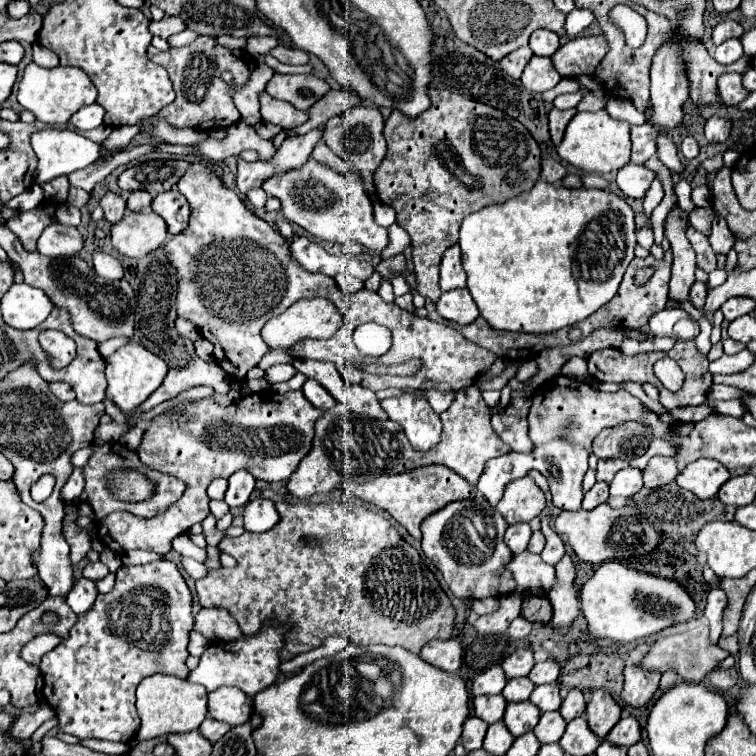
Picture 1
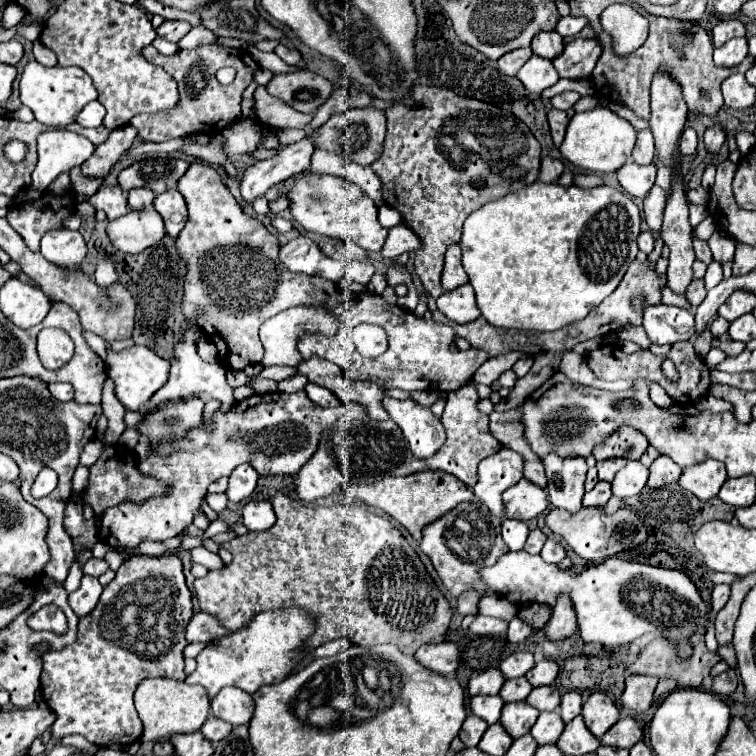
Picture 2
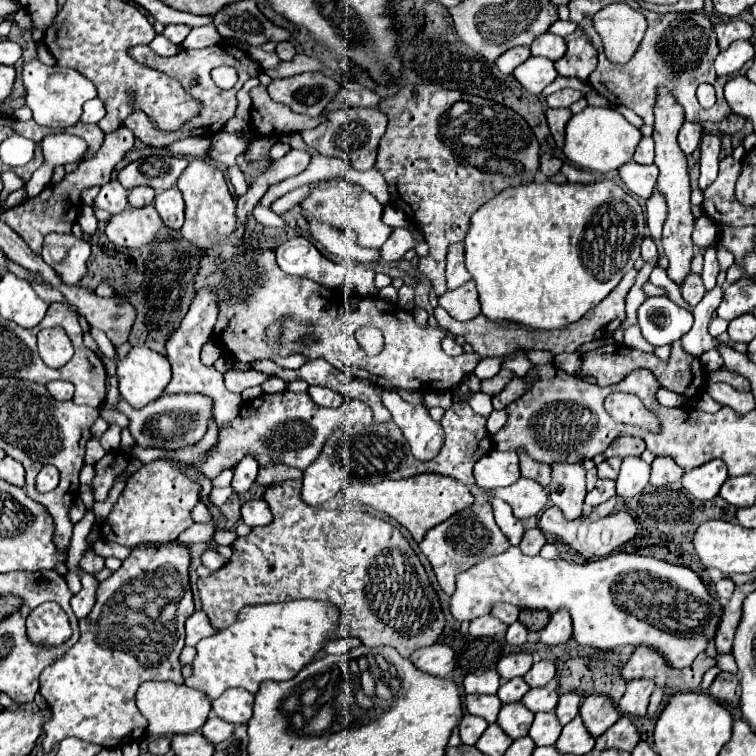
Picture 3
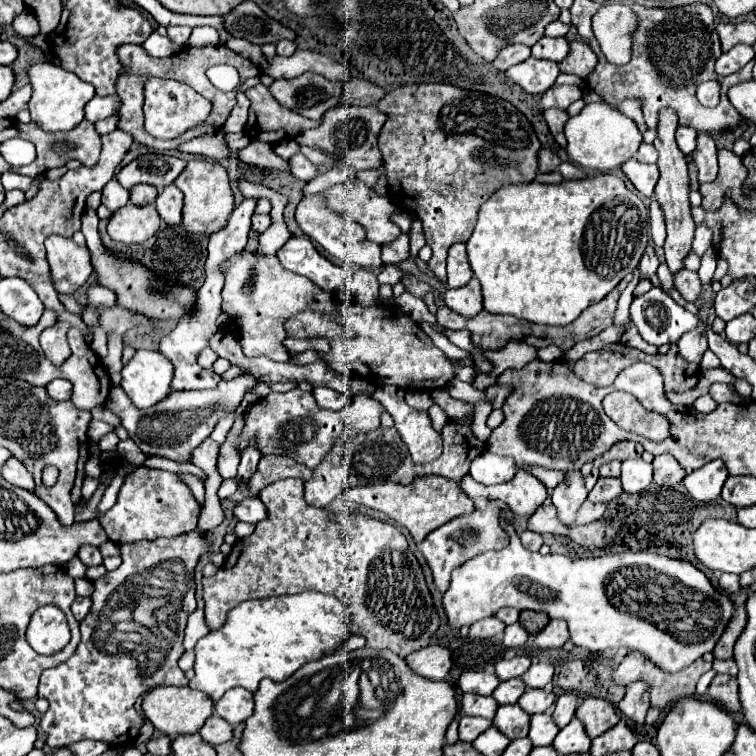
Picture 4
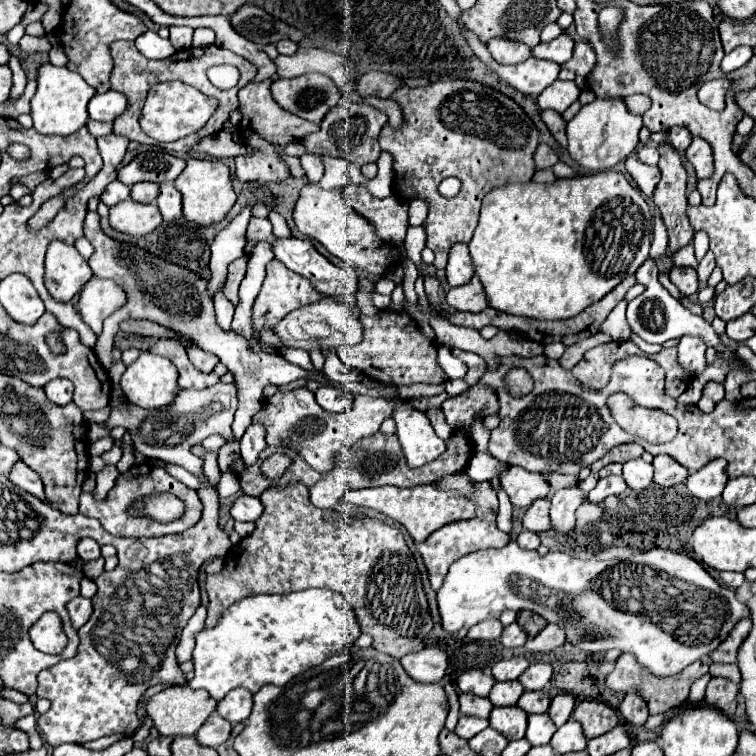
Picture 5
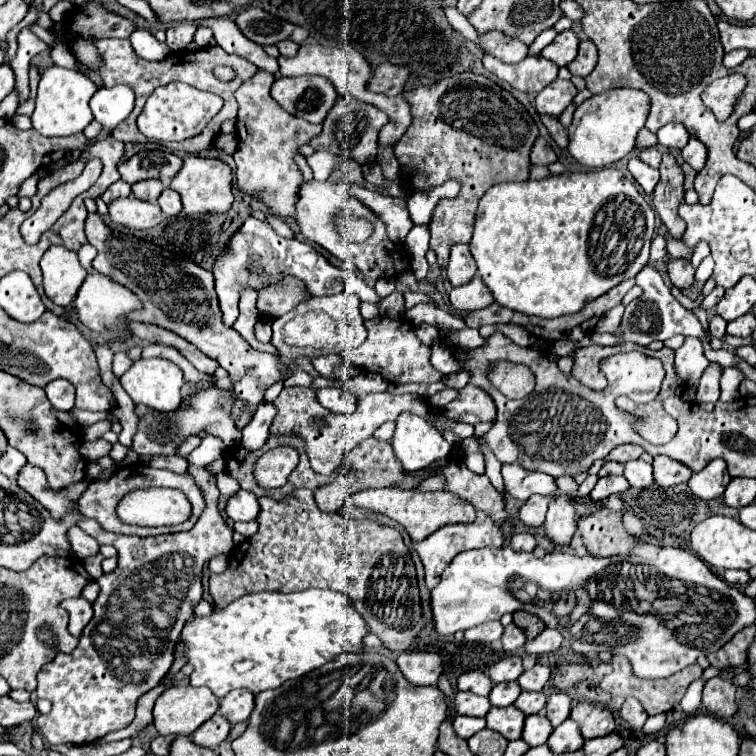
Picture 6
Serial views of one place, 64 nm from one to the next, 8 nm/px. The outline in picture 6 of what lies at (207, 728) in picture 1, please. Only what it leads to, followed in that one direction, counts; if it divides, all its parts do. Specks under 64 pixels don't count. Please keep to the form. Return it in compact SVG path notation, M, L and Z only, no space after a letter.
M216 712L210 720L206 720L198 730L192 732L190 740L198 746L216 750L220 746L220 742L228 736L228 730L230 730L230 722Z

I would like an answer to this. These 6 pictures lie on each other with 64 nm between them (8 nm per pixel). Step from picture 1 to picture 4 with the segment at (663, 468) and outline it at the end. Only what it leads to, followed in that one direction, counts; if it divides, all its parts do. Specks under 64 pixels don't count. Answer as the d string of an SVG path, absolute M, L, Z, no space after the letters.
M668 454L656 456L652 466L654 466L654 482L660 486L676 486L686 476L686 470L680 468L680 464Z

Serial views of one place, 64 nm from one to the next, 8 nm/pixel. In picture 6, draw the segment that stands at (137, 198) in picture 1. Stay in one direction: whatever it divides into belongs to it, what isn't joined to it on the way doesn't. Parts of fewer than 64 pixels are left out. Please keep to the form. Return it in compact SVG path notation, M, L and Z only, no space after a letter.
M142 180L142 182L136 182L132 186L132 194L134 198L140 198L140 200L148 200L148 202L156 202L158 196L162 194L164 186L160 180Z

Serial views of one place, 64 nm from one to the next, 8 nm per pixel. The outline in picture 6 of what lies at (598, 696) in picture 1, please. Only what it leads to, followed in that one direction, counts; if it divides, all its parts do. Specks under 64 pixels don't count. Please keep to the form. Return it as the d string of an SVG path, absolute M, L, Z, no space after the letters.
M576 704L570 712L570 718L580 726L580 734L584 740L606 736L614 730L614 716L608 708L598 704Z

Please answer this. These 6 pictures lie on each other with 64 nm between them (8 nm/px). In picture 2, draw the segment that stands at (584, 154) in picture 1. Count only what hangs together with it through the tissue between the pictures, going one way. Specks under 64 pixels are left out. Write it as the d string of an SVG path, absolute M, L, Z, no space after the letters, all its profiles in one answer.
M594 108L572 116L566 130L566 138L560 146L560 154L574 166L584 168L588 172L616 172L628 162L634 144L636 130L628 120L620 118L610 108Z

